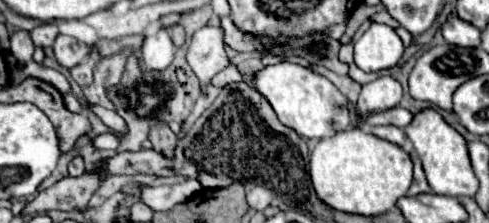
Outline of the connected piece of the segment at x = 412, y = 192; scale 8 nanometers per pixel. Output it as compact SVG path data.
M411 150L409 154L411 154L411 158L413 158L415 170L413 170L413 184L411 184L409 192L407 192L407 196L417 196L417 194L423 194L423 192L429 192L431 188L429 188L429 184L427 184L427 180L425 180L425 174L423 174L421 162L419 162L419 158L417 158L417 152Z

